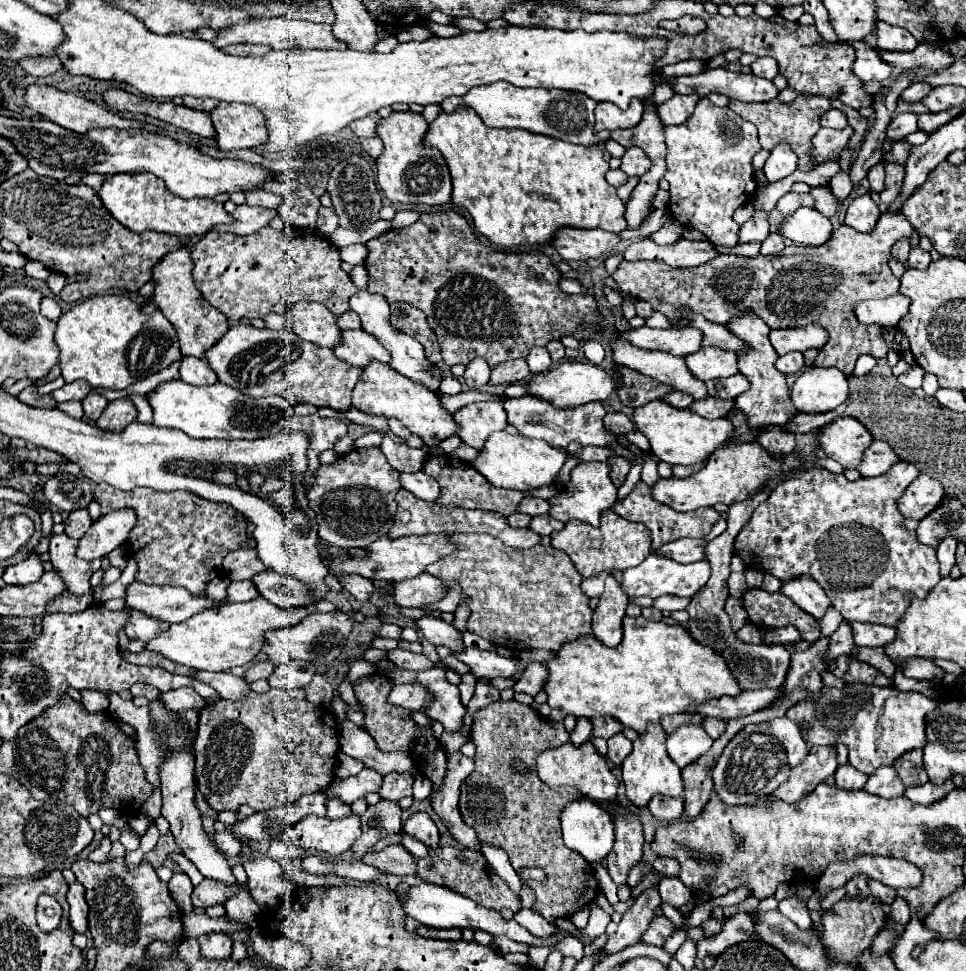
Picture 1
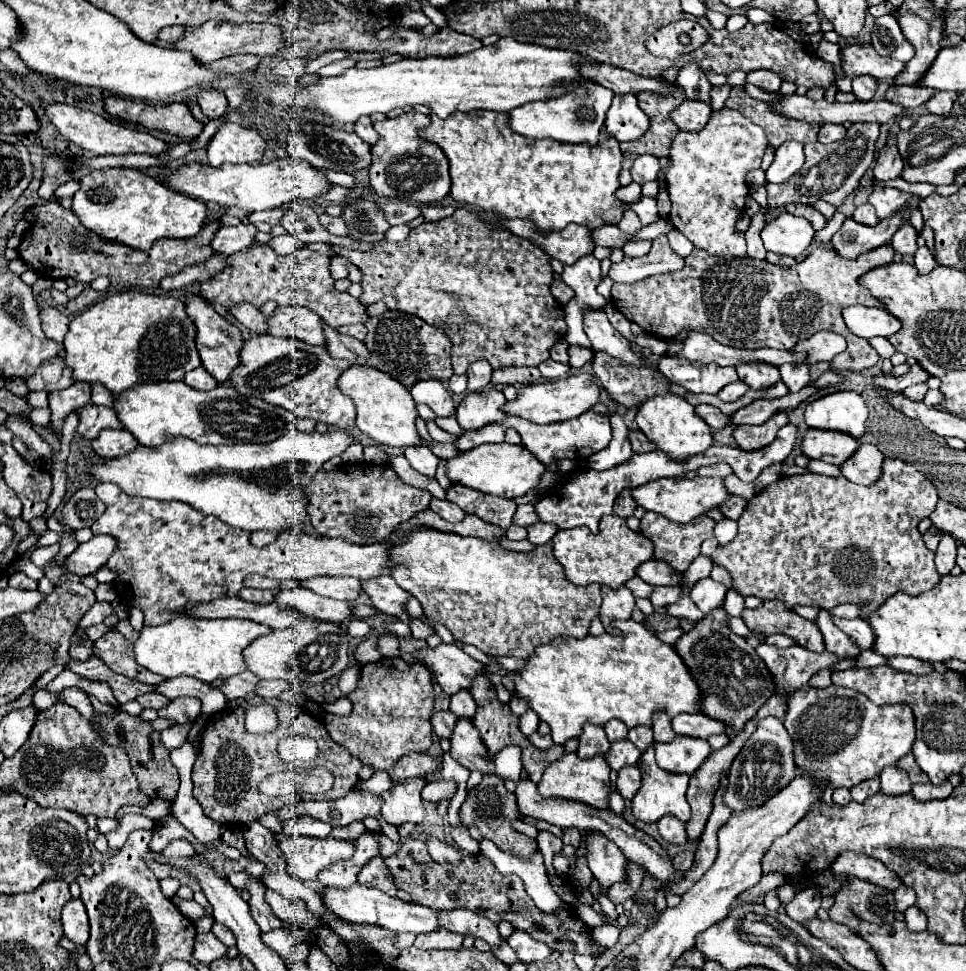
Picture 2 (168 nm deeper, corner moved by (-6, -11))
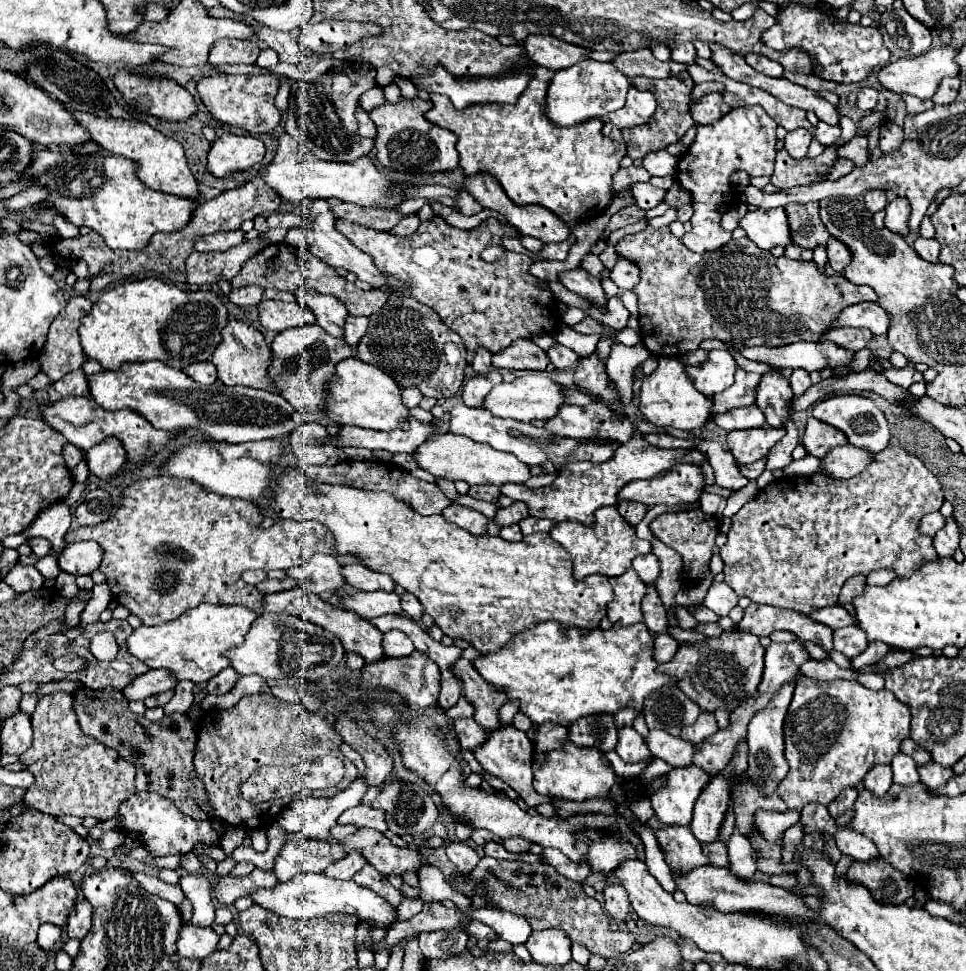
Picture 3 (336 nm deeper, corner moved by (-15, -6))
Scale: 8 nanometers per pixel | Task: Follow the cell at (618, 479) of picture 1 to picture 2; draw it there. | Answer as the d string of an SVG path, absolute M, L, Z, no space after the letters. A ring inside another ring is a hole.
M624 489L614 503L614 515L630 517L634 513L634 507L636 507L636 501L632 497L632 489Z

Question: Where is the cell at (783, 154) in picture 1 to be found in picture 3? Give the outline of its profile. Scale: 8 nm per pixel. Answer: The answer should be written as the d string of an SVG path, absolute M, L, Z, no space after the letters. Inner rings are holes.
M797 128L793 132L787 132L787 136L785 136L785 150L793 158L801 160L803 156L807 156L809 142L811 142L811 132L807 128Z

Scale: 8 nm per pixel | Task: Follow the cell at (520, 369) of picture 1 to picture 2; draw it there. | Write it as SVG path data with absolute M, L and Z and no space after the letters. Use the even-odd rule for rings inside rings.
M508 367L508 369L496 369L492 373L492 383L498 387L516 383L538 383L538 381L542 381L538 367Z

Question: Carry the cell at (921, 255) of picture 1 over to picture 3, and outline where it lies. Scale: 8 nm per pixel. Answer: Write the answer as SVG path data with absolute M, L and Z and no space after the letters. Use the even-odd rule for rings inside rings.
M919 236L919 238L913 242L913 248L915 248L915 252L917 252L923 260L933 262L933 264L939 262L939 242L935 242L933 238L927 240L927 238L921 238L921 236Z

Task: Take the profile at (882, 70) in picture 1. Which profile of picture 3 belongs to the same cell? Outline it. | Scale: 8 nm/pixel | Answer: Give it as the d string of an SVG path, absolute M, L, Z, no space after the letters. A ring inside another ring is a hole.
M861 88L857 96L857 106L859 110L873 110L877 104L877 90L873 88Z

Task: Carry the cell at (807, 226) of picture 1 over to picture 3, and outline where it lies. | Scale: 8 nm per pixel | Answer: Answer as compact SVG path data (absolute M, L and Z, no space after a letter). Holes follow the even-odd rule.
M783 208L773 210L749 210L741 220L739 228L745 230L745 236L761 250L771 250L773 246L789 246L787 238L787 214Z

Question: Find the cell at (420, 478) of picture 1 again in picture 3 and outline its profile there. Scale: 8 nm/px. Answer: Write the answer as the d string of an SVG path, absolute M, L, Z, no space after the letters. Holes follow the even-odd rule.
M451 504L451 506L447 506L447 510L443 510L443 516L447 522L457 524L459 528L467 530L473 536L487 534L487 522L489 520L477 510L471 510L471 508L465 508L459 504Z

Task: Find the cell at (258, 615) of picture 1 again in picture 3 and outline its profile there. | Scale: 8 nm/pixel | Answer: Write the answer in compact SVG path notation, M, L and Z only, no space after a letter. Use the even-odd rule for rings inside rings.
M201 602L195 608L185 610L179 618L171 622L163 622L157 626L139 626L127 638L127 650L149 668L165 668L171 672L175 680L191 680L191 682L207 682L219 670L227 668L227 658L223 658L223 650L231 646L239 646L251 628L251 620L257 614L247 610L245 606L225 606L225 604L207 604Z

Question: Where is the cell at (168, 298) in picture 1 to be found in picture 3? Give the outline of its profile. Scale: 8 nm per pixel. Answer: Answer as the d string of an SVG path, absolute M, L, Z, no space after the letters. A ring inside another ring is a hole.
M229 320L221 336L223 336L223 342L213 352L211 362L217 366L217 378L225 386L253 386L267 392L279 392L267 372L271 366L271 348L265 344L263 334L259 330L255 330L245 322Z

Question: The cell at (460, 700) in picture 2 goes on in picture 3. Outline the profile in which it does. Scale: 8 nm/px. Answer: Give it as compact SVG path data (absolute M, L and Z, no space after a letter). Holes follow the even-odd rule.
M459 698L459 702L453 708L449 708L445 714L449 718L457 720L457 718L471 718L473 716L473 710L471 710L471 704L465 698Z

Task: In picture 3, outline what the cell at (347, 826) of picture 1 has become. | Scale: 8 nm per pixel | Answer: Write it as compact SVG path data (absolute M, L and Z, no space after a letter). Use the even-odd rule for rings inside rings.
M285 842L275 858L275 876L279 882L291 880L301 872L321 874L329 864L341 860L347 852L343 846L327 844L327 842Z

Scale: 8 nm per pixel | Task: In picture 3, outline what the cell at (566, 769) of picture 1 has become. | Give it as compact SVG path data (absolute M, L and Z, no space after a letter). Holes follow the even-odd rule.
M565 742L559 750L545 754L543 764L533 772L533 788L545 796L557 796L565 800L589 800L603 798L615 782L615 772L611 770L607 758L595 748L579 748L573 742Z

